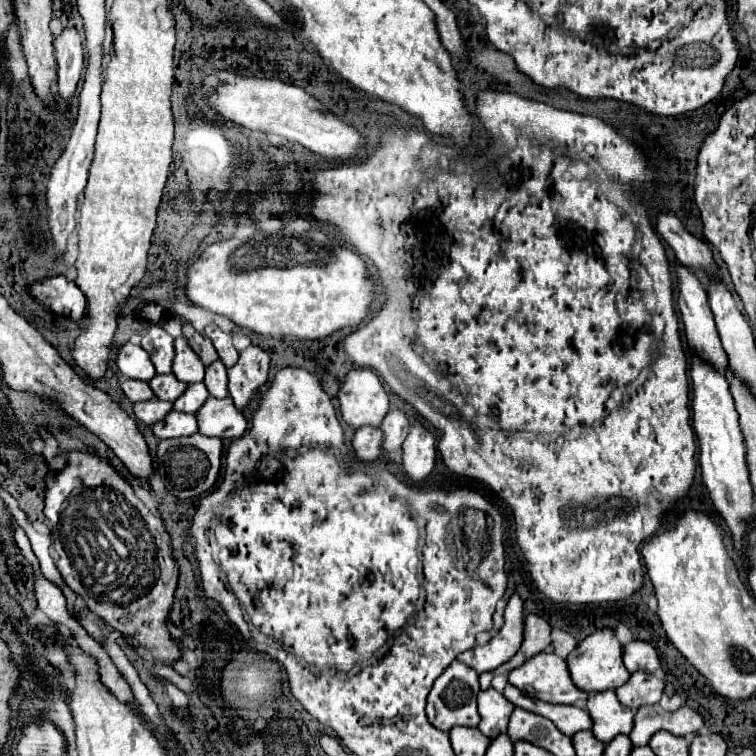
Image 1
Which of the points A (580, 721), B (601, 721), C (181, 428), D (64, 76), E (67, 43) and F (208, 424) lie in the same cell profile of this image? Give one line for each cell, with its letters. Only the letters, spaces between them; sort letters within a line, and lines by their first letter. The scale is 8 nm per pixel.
A
B
C
D E
F

